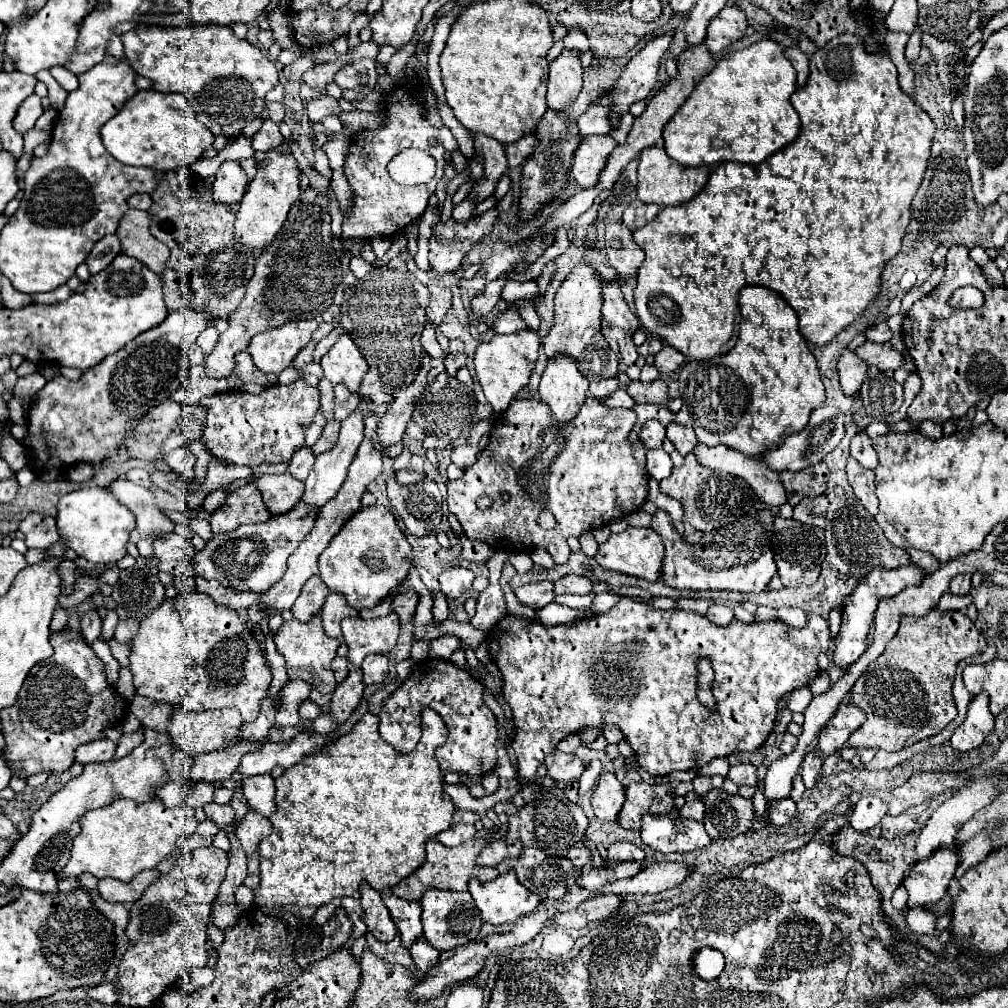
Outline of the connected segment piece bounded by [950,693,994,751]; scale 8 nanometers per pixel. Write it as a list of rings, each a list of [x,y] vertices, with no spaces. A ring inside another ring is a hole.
[[[980,693],[968,705],[968,715],[950,737],[950,745],[956,751],[972,751],[978,745],[982,745],[992,727],[994,727],[994,715],[988,711],[988,695]]]

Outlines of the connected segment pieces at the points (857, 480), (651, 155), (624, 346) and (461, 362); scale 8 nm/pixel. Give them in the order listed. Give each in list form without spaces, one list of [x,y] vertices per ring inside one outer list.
[[[850,457],[848,461],[848,481],[854,489],[854,495],[860,499],[860,503],[872,513],[878,515],[878,497],[876,497],[876,477],[874,471],[864,469],[856,459]]]
[[[658,145],[648,147],[640,153],[640,165],[638,165],[638,185],[636,185],[636,197],[642,203],[658,203],[660,207],[670,205],[682,205],[688,199],[694,199],[706,185],[710,175],[708,167],[684,167],[670,159],[666,151]]]
[[[604,283],[602,287],[602,333],[606,341],[610,343],[612,351],[618,353],[618,359],[624,367],[630,367],[636,363],[638,353],[636,345],[632,343],[632,335],[638,329],[640,321],[636,315],[628,309],[620,285],[616,283]]]
[[[458,353],[447,355],[444,360],[445,370],[451,376],[456,376],[457,371],[466,364],[466,355]]]

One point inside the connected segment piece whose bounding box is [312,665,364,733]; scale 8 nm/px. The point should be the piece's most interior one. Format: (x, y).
(347, 695)

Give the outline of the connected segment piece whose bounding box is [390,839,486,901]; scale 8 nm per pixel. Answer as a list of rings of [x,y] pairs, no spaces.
[[[430,839],[426,843],[426,863],[418,867],[410,877],[402,879],[398,885],[394,885],[390,891],[396,897],[408,899],[408,901],[418,901],[424,891],[436,887],[436,889],[448,889],[448,891],[464,891],[468,887],[468,879],[472,877],[472,871],[476,867],[476,857],[486,845],[484,839],[470,839],[458,847],[446,847],[438,843],[436,839]]]

